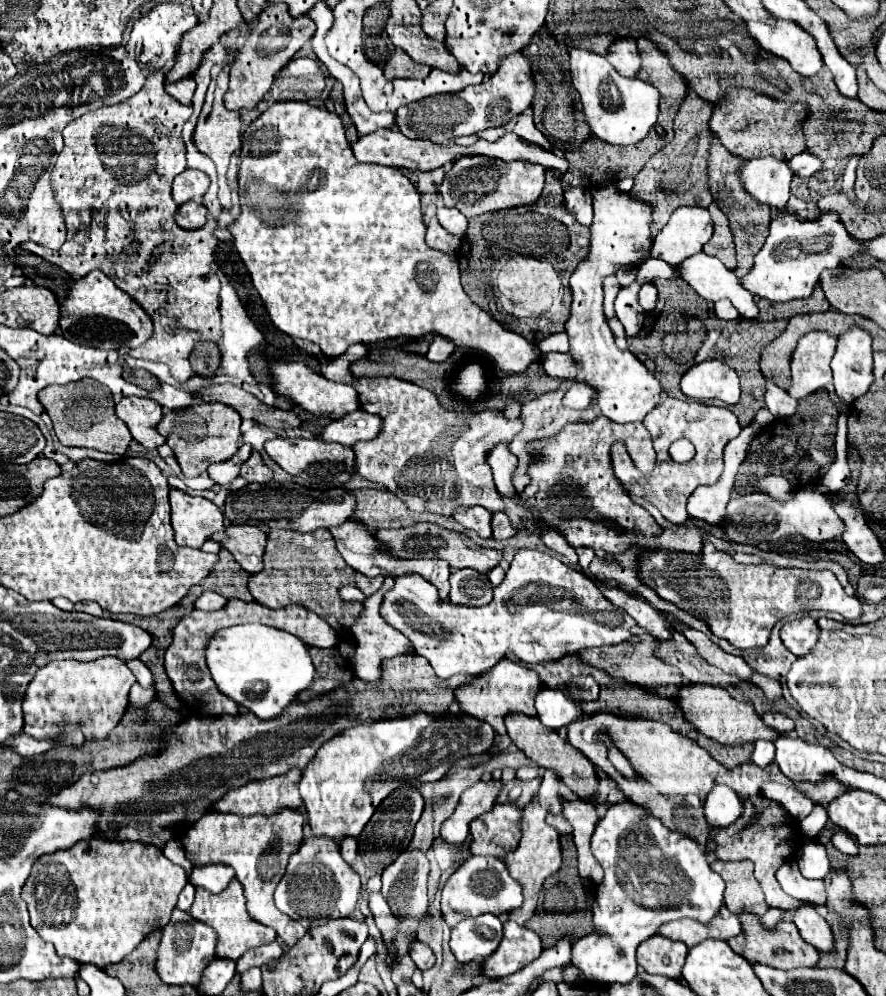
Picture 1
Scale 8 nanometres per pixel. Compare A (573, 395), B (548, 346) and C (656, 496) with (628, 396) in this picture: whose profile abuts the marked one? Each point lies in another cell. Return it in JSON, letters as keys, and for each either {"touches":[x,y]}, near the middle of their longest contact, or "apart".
{"A":{"touches":[588,383]},"B":{"touches":[559,352]},"C":{"touches":[650,411]}}

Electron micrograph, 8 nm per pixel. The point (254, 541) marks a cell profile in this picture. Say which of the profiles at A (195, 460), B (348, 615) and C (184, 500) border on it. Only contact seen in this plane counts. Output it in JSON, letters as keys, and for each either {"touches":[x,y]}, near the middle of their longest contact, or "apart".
{"A":"apart","B":{"touches":[263,556]},"C":{"touches":[216,532]}}

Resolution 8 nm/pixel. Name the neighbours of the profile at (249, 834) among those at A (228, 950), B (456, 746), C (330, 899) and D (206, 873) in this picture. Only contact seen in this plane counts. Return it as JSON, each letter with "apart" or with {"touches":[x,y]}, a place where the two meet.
{"A":{"touches":[248,910]},"B":{"touches":[305,817]},"C":{"touches":[278,884]},"D":{"touches":[219,863]}}

